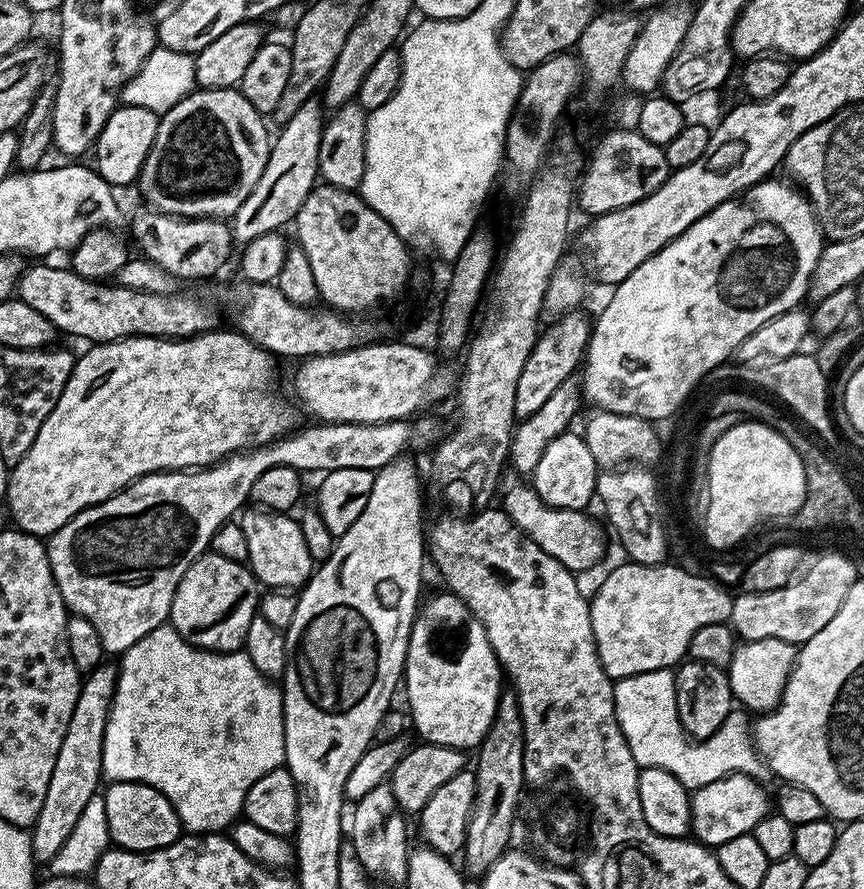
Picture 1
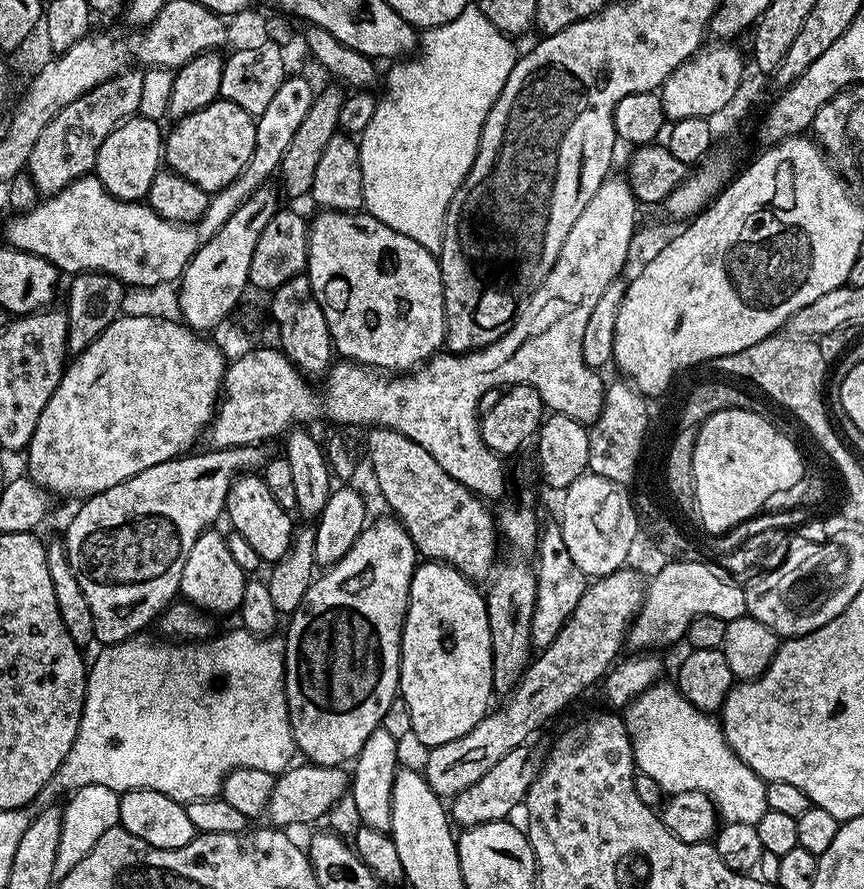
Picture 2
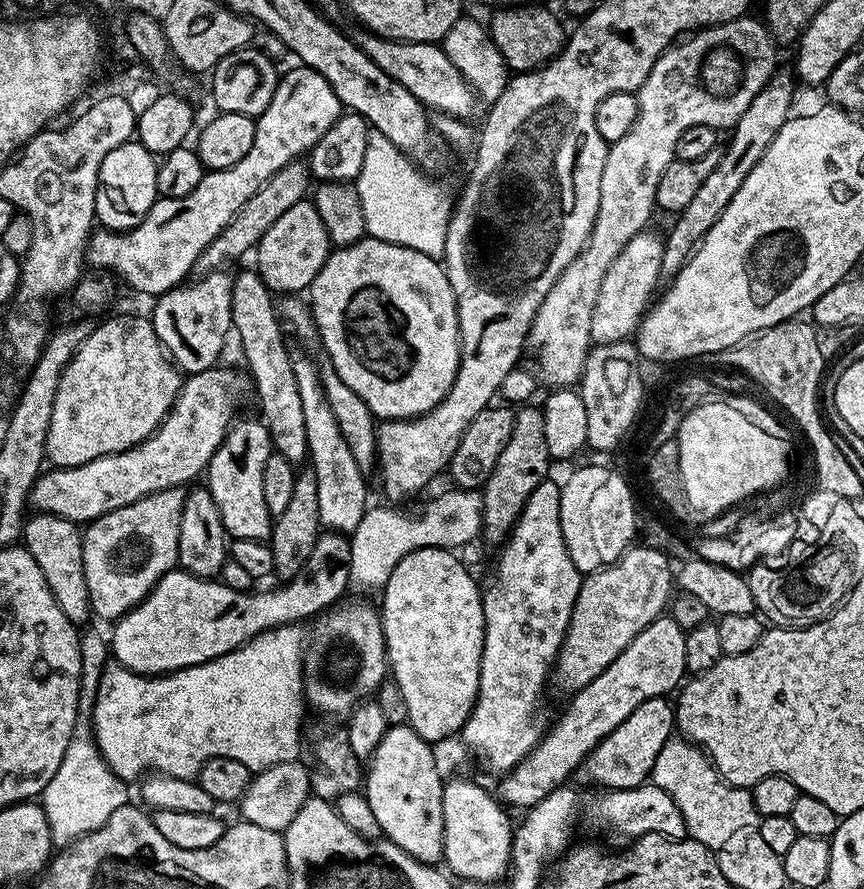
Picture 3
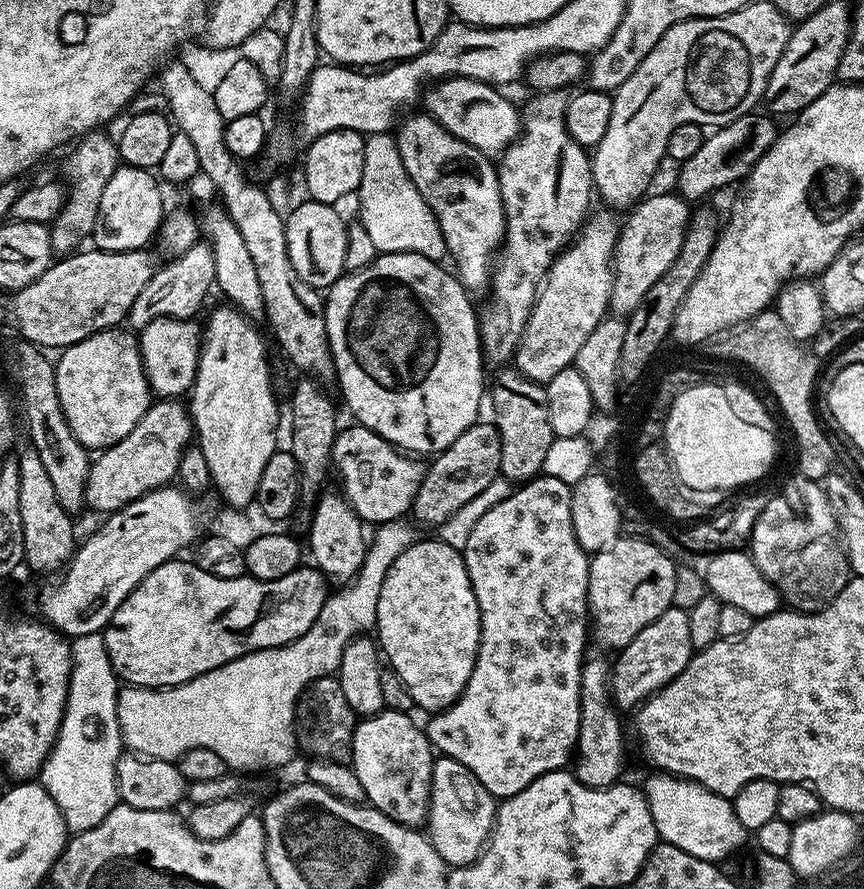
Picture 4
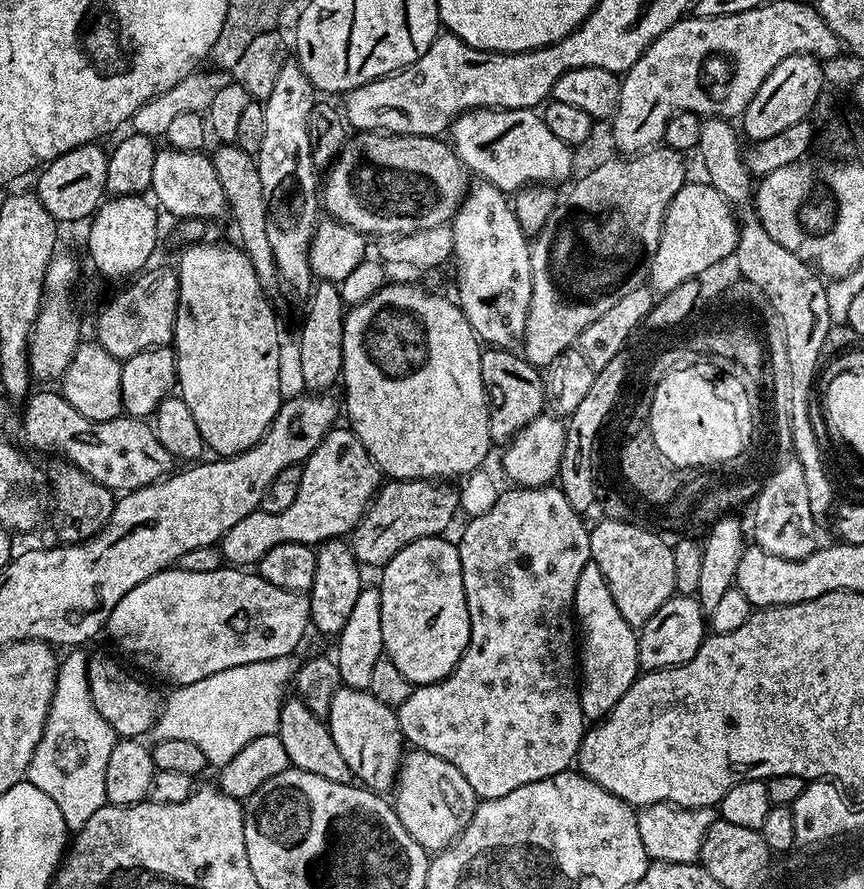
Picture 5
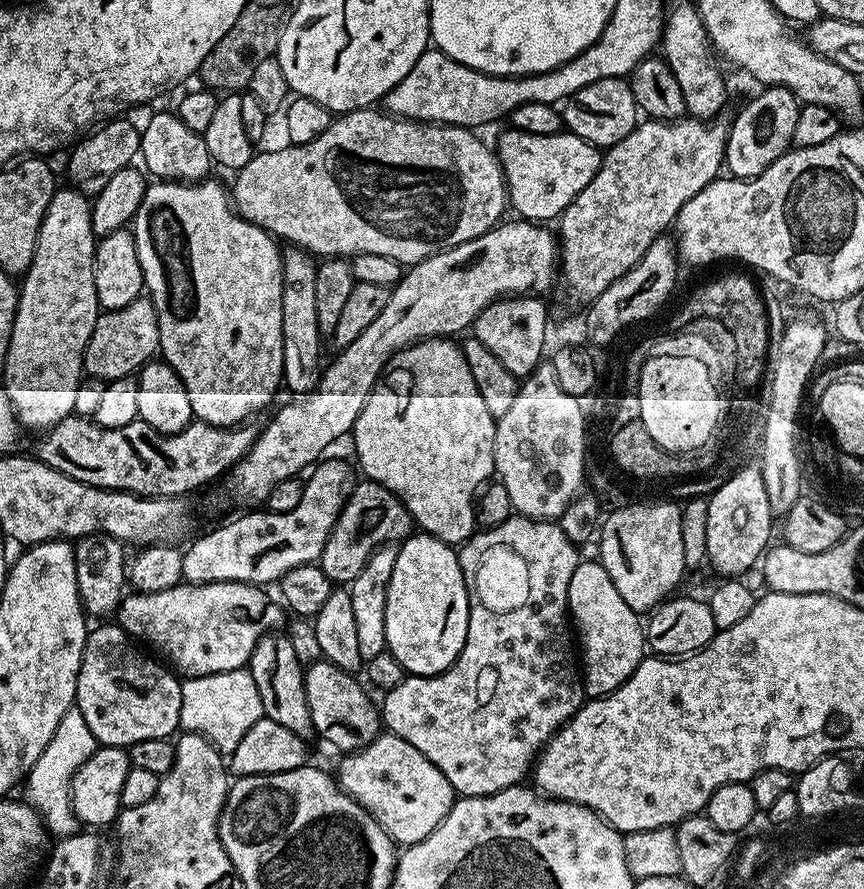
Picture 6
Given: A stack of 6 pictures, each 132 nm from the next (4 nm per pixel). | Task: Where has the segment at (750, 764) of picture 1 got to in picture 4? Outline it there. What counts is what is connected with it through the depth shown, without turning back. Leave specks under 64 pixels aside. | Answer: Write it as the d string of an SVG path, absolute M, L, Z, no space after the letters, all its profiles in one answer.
M653 771L651 775L642 784L642 791L654 818L656 835L663 843L678 846L678 850L686 850L686 854L694 854L694 858L719 865L720 860L726 859L746 839L729 797L714 794L706 790L706 786L683 776L673 776L671 772Z

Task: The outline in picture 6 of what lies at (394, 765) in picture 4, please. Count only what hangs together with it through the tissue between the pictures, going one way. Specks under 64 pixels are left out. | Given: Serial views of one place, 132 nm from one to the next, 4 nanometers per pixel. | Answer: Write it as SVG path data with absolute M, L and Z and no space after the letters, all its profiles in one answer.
M319 659L313 662L312 664L307 665L304 669L304 686L306 688L306 702L310 706L310 718L312 719L312 727L314 729L315 735L318 737L325 736L326 739L329 740L330 743L333 744L336 748L341 748L341 753L347 754L350 752L355 752L359 749L364 748L369 744L372 740L375 740L377 736L381 735L382 732L382 712L379 707L376 708L374 705L372 705L372 700L370 697L367 696L366 693L364 693L365 685L361 683L359 684L358 681L356 681L357 677L353 675L353 673L347 672L346 670L342 670L338 666L334 666L329 662L329 660L326 659Z

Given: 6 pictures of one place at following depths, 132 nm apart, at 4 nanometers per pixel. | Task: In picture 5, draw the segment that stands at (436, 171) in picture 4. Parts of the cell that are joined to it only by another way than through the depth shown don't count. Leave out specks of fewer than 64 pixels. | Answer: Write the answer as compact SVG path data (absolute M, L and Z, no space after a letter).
M473 183L452 215L450 227L456 264L454 296L466 322L485 345L506 349L519 345L530 313L531 250L509 197L492 184Z

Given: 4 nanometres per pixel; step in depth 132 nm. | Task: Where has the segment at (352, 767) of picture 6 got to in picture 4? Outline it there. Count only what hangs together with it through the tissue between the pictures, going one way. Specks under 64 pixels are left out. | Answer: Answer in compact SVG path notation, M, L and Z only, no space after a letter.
M441 755L433 759L426 835L445 865L464 868L480 857L488 843L488 837L492 835L497 807L497 797L490 795L486 786L482 786L482 782L478 782L478 778L474 778L474 774L470 774L470 770L462 766L462 762Z

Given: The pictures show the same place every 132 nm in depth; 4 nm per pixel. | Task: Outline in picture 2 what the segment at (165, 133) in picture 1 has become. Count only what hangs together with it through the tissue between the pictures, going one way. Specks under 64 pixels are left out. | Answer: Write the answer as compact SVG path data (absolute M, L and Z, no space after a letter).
M218 98L210 106L189 116L183 116L171 126L172 133L169 136L167 133L162 144L162 156L167 167L210 194L215 194L226 186L230 186L230 182L234 182L242 174L244 167L248 165L254 154L256 121L246 110L242 110L242 106L234 106L234 102L229 100Z

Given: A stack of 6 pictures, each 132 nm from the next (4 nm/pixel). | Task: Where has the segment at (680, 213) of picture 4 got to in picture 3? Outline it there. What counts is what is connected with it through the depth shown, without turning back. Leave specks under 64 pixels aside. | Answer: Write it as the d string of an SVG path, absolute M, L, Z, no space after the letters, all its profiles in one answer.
M645 230L630 238L630 242L622 246L614 262L610 262L610 268L606 270L606 276L598 286L598 302L594 302L594 310L590 314L593 345L627 340L639 328L657 291L663 249L663 239L659 235L656 237L652 230Z

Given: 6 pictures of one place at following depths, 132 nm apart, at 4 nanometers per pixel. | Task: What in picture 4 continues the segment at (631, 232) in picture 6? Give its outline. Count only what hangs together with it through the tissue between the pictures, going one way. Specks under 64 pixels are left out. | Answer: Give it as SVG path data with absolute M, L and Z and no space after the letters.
M593 211L581 224L571 244L551 264L513 353L516 370L537 384L547 385L560 370L571 367L594 326L609 315L612 258L622 224L619 219L616 221L615 211L604 211L608 212Z

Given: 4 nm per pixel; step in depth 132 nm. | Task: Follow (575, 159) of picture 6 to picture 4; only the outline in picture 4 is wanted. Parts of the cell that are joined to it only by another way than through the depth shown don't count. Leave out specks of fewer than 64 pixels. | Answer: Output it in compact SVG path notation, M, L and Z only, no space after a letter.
M450 76L447 80L433 83L427 89L426 112L443 128L450 130L450 134L462 138L462 142L474 146L489 158L496 158L516 141L522 127L521 109L515 108L500 92L503 91L499 87L484 84L480 80Z

